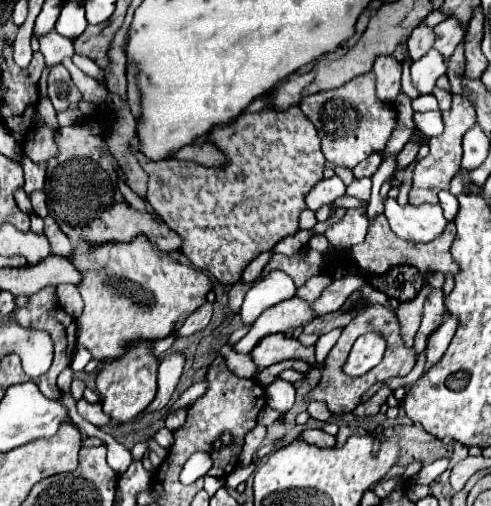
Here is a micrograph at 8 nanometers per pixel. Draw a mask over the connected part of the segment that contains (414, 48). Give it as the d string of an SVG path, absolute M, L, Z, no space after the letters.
M420 24L420 26L412 32L412 36L410 36L410 40L408 40L410 58L412 58L412 60L420 60L432 46L434 46L434 30L428 28L428 26L424 26L424 24Z

